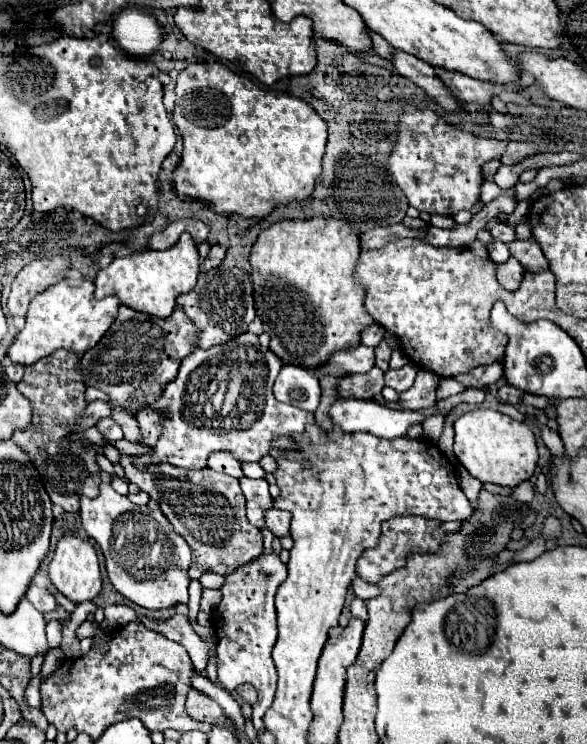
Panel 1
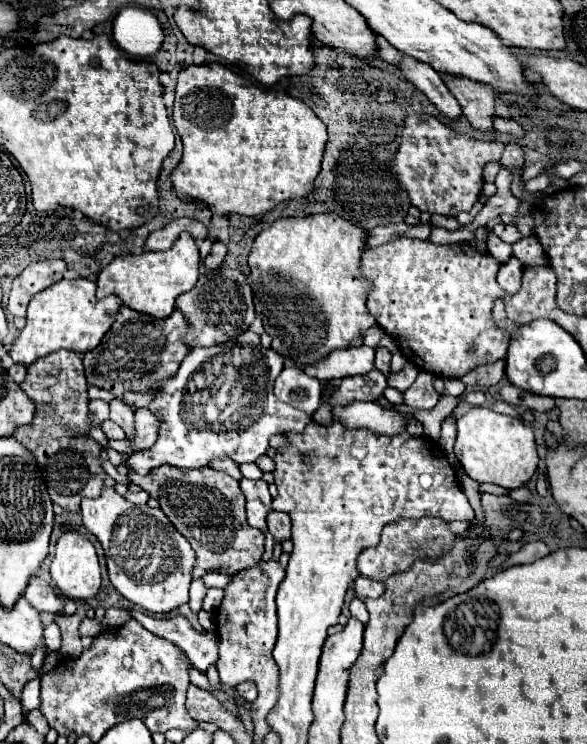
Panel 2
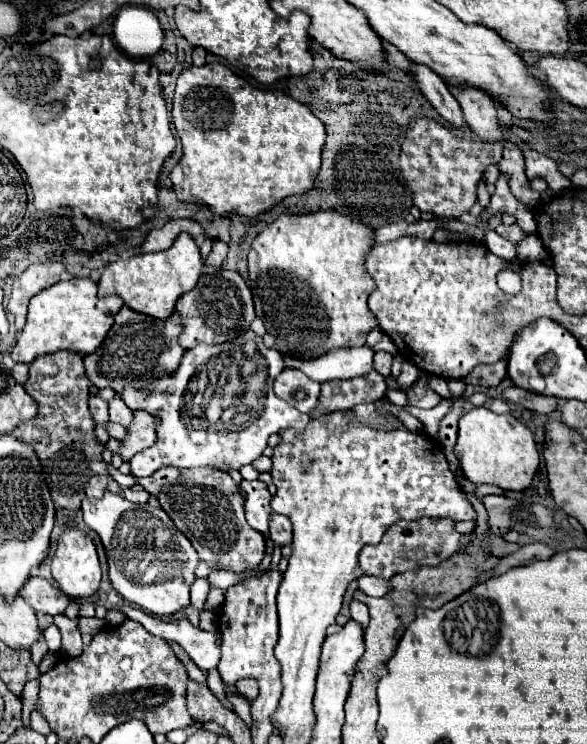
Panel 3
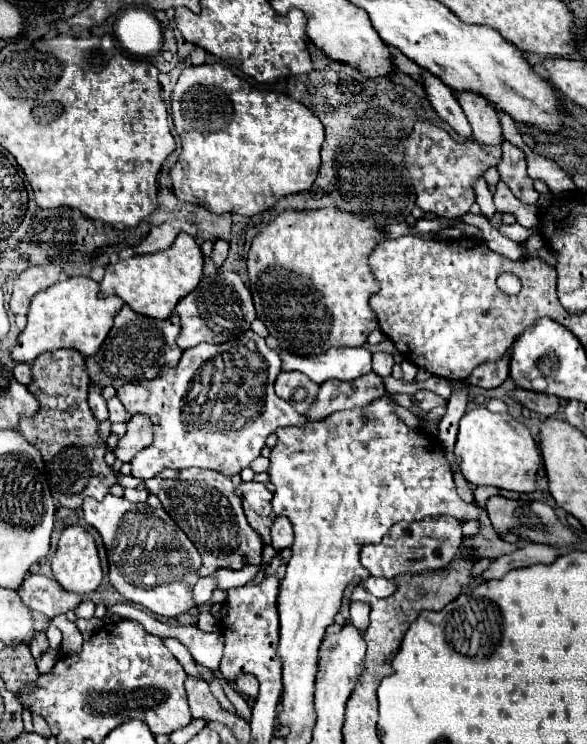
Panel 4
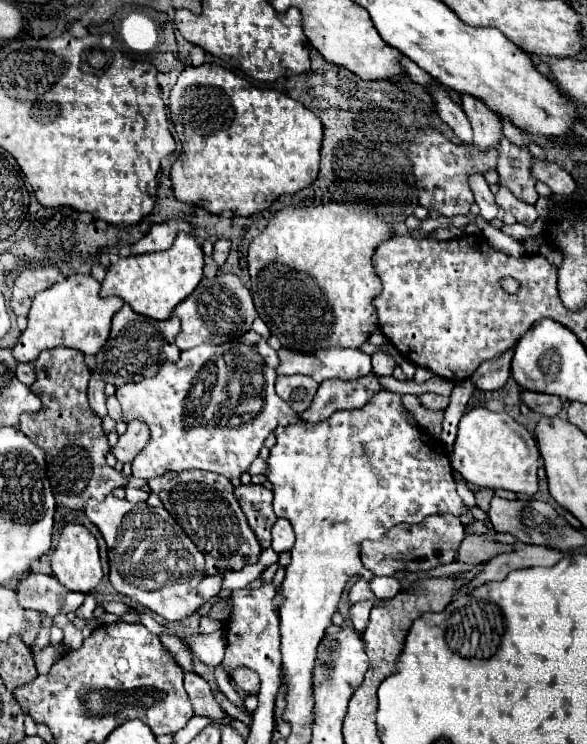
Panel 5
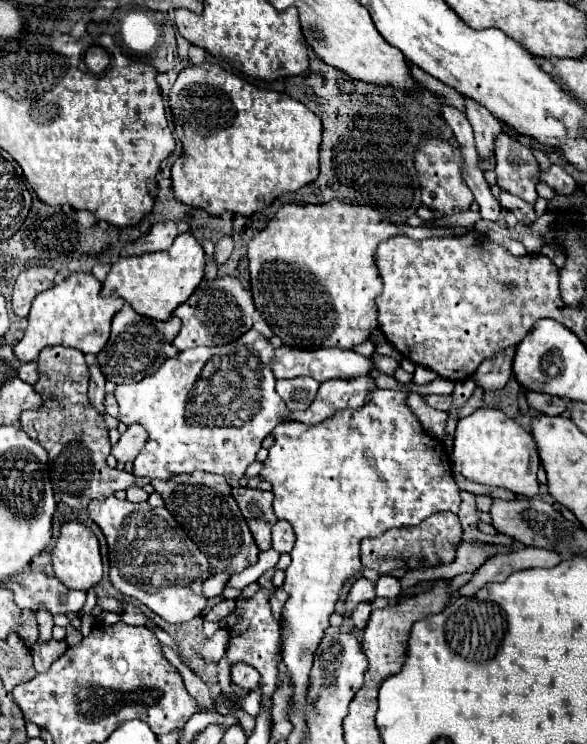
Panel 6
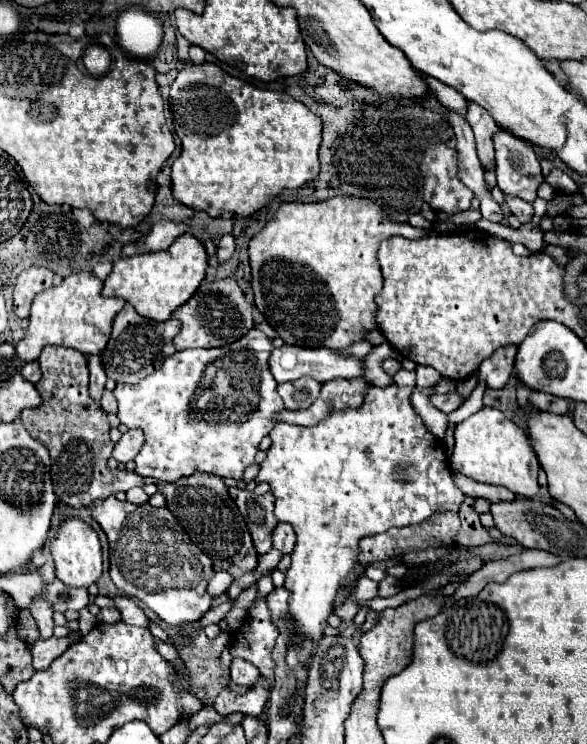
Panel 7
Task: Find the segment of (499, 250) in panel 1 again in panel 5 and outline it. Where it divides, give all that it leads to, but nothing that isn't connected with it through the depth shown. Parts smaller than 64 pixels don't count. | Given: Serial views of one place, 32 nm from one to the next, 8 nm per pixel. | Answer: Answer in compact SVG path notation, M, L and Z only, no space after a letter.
M474 216L472 220L476 226L480 226L482 230L482 236L488 240L488 244L500 252L504 252L506 256L512 256L512 258L520 258L526 254L524 250L524 244L522 242L516 242L514 238L502 234L498 228L494 228L490 222L486 222L482 216Z

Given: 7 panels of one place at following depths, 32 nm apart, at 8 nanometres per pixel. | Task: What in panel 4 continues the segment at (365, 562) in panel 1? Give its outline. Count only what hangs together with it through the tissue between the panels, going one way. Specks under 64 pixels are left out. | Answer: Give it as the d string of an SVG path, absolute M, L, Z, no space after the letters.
M450 516L424 518L420 522L398 522L388 530L388 534L378 544L366 544L362 548L360 562L372 576L382 576L382 578L394 578L404 572L442 568L454 556L460 554L462 536L464 534L460 530L460 522L452 520Z

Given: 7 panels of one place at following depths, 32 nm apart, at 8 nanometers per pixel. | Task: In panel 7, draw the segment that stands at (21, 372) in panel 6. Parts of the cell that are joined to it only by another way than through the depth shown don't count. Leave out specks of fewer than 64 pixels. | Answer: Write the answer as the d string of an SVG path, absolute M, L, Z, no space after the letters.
M28 362L28 364L24 364L22 370L20 370L20 374L24 374L24 378L26 378L28 382L36 384L36 382L40 380L40 366L38 366L38 362Z

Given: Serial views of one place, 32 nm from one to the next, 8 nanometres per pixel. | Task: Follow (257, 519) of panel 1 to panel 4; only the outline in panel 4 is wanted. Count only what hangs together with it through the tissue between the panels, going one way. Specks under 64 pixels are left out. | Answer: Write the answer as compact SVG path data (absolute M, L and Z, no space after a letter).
M242 482L236 492L242 498L248 524L262 536L264 544L270 544L270 526L276 516L270 504L272 492L262 482Z

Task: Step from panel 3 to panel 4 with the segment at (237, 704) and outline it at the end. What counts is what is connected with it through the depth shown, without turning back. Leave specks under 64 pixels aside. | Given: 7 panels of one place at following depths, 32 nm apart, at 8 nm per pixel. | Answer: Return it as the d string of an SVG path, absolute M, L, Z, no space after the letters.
M215 670L214 673L217 676L218 681L221 684L227 698L231 703L233 703L237 714L241 716L245 721L250 723L251 709L249 708L246 699L243 698L237 691L232 689L231 684L224 680L224 677L219 670Z

